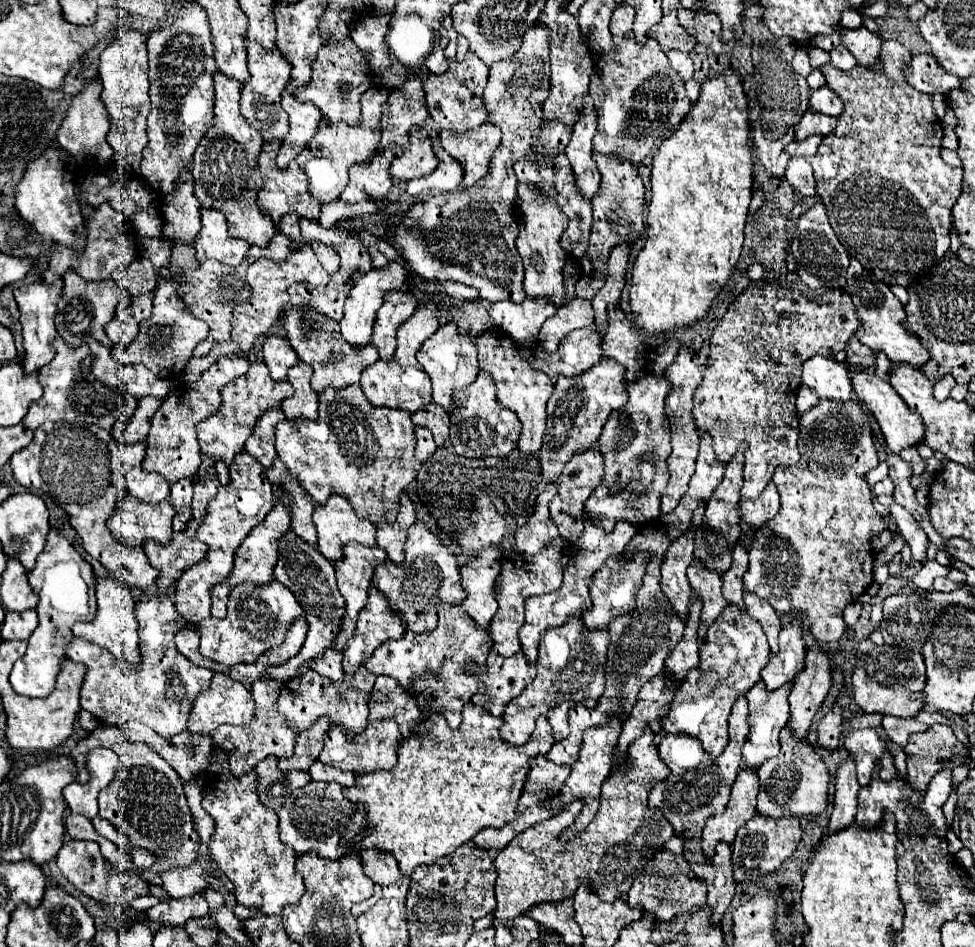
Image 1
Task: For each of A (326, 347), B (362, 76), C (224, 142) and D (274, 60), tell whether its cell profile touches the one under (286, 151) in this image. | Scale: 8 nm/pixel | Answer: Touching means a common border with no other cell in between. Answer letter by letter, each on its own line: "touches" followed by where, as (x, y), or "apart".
A: apart
B: touches (309, 102)
C: apart
D: touches (286, 113)

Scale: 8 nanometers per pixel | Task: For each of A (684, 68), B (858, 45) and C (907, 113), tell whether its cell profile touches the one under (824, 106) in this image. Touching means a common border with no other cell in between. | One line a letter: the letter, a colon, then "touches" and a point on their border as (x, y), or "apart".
A: apart
B: apart
C: touches (837, 96)

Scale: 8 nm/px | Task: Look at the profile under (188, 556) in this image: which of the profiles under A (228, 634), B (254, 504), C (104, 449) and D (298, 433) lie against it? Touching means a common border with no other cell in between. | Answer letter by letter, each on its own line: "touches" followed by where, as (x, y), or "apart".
A: apart
B: touches (198, 562)
C: touches (151, 566)
D: apart

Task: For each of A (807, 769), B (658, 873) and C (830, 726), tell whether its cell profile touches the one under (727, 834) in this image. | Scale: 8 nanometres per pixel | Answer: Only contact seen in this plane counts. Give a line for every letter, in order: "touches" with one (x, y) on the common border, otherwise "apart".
A: touches (758, 790)
B: apart
C: apart

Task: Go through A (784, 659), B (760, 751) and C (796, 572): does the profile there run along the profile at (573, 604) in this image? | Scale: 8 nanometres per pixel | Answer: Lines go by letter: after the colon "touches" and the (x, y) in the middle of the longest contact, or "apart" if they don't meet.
A: apart
B: apart
C: apart

